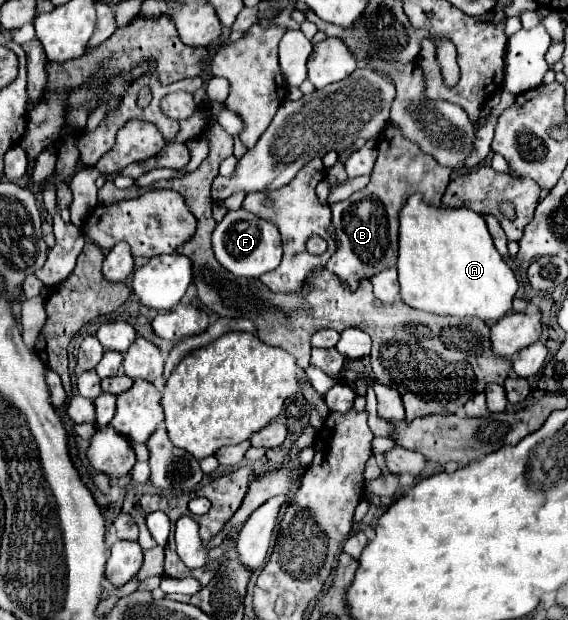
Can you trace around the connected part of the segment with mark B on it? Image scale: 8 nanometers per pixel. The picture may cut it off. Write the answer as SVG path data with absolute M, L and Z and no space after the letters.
M387 126L379 136L379 158L375 162L371 182L363 190L351 194L347 200L331 204L339 246L325 268L355 288L359 286L361 278L371 278L379 270L395 266L399 228L397 214L403 208L403 202L411 194L421 192L427 204L439 206L451 174L453 168L441 166L431 154L423 152L419 146L415 146L415 142L407 140L397 126Z

